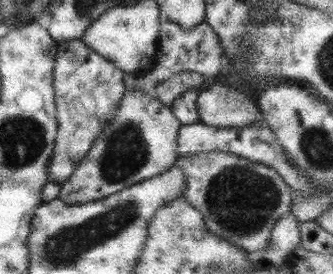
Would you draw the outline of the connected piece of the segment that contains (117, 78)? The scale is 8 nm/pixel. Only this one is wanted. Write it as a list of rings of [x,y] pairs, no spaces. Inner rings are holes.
[[[82,39],[63,42],[55,58],[53,70],[54,102],[56,106],[57,135],[48,166],[48,180],[62,184],[70,178],[76,165],[84,159],[92,143],[114,117],[120,99],[126,92],[122,69],[90,49]],[[96,88],[104,88],[108,110],[100,110],[96,102]]]

